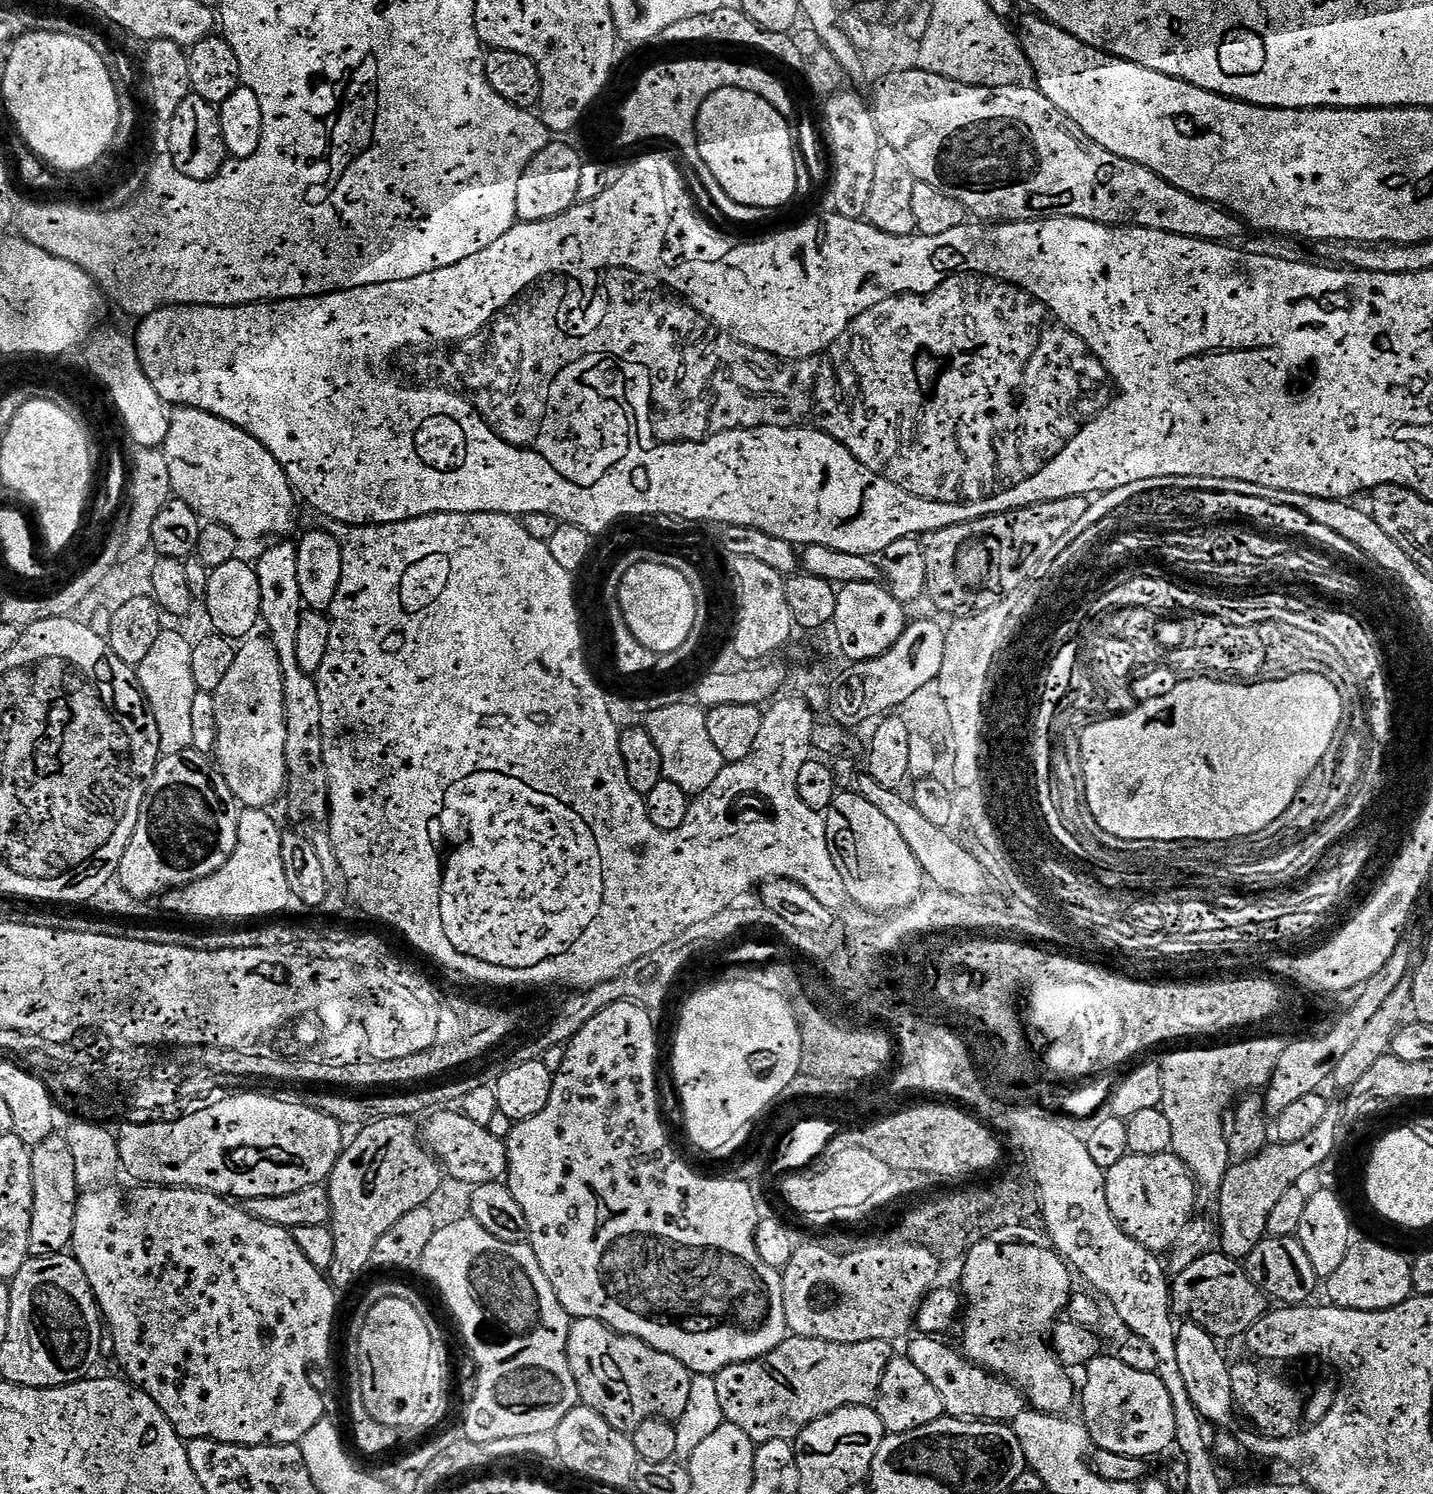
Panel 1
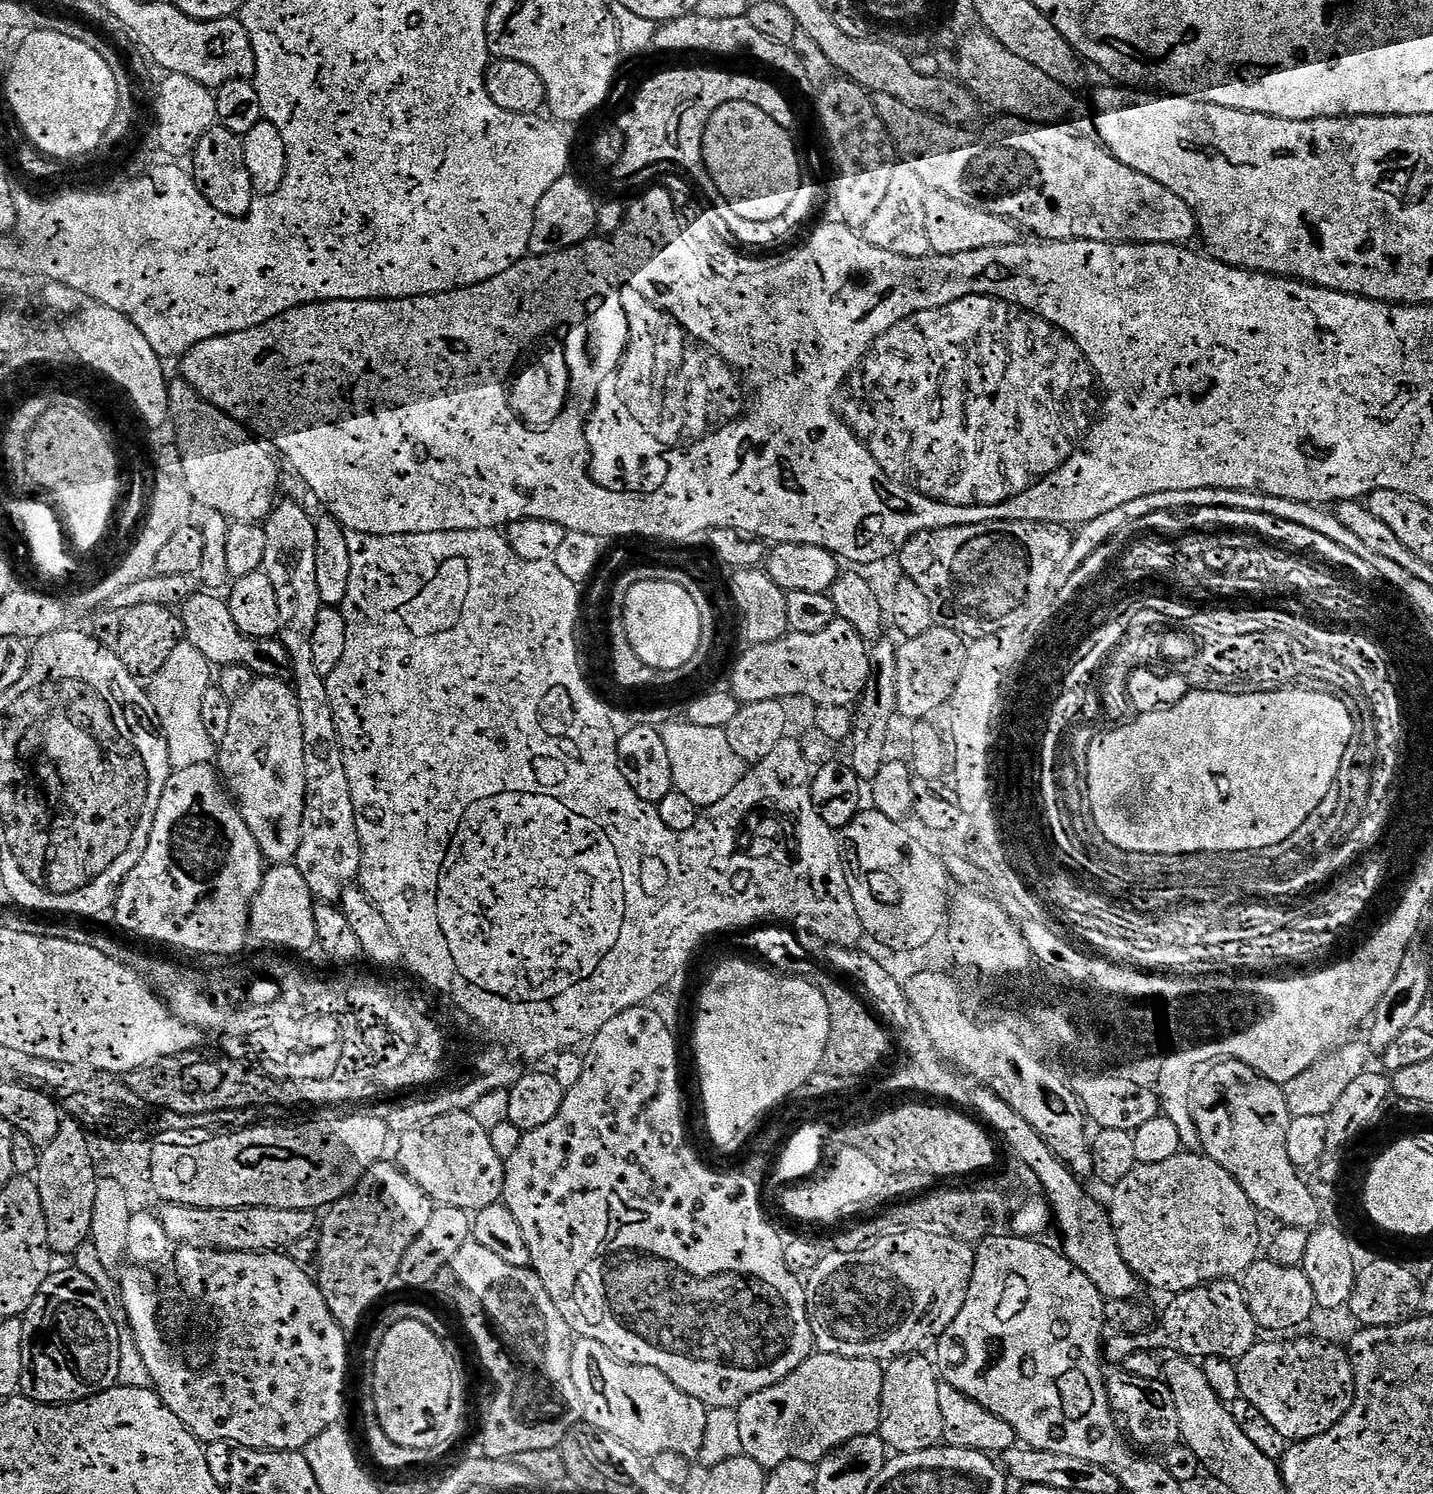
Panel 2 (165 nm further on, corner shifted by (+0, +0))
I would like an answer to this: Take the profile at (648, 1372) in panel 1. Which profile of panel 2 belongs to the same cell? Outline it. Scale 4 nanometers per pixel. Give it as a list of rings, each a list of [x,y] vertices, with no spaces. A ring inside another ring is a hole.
[[[580,1338],[572,1345],[572,1377],[582,1398],[583,1423],[618,1438],[642,1458],[682,1454],[690,1461],[697,1459],[706,1438],[709,1408],[678,1390],[662,1370],[615,1360],[606,1346]]]

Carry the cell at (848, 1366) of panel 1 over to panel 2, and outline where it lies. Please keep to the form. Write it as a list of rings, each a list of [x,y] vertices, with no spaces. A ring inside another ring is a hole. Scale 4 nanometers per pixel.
[[[813,1351],[812,1355],[806,1358],[806,1362],[802,1362],[798,1370],[782,1378],[782,1382],[750,1394],[750,1398],[743,1400],[735,1409],[743,1455],[754,1458],[754,1462],[761,1464],[765,1470],[774,1469],[787,1460],[816,1464],[833,1450],[858,1439],[859,1436],[879,1433],[883,1381],[884,1368],[879,1360]]]

